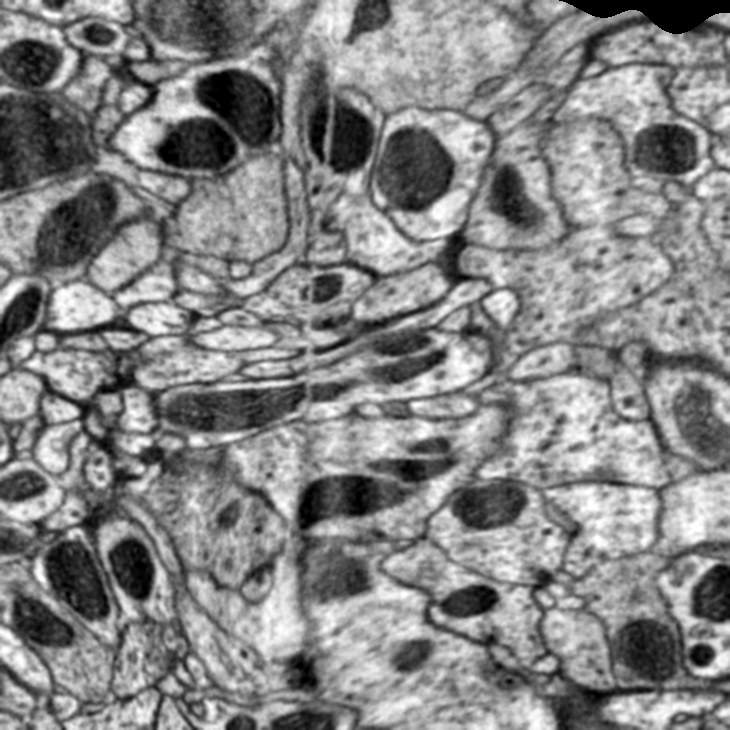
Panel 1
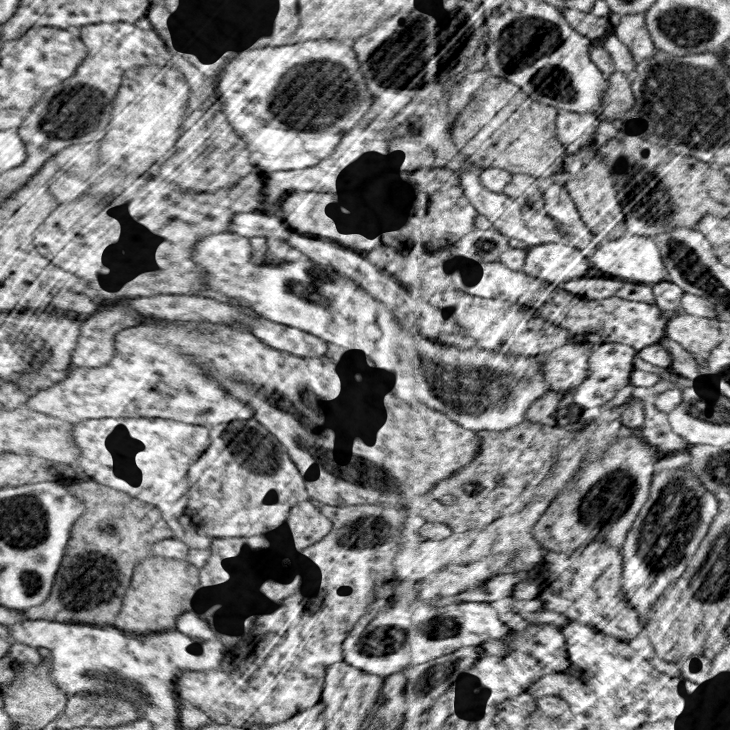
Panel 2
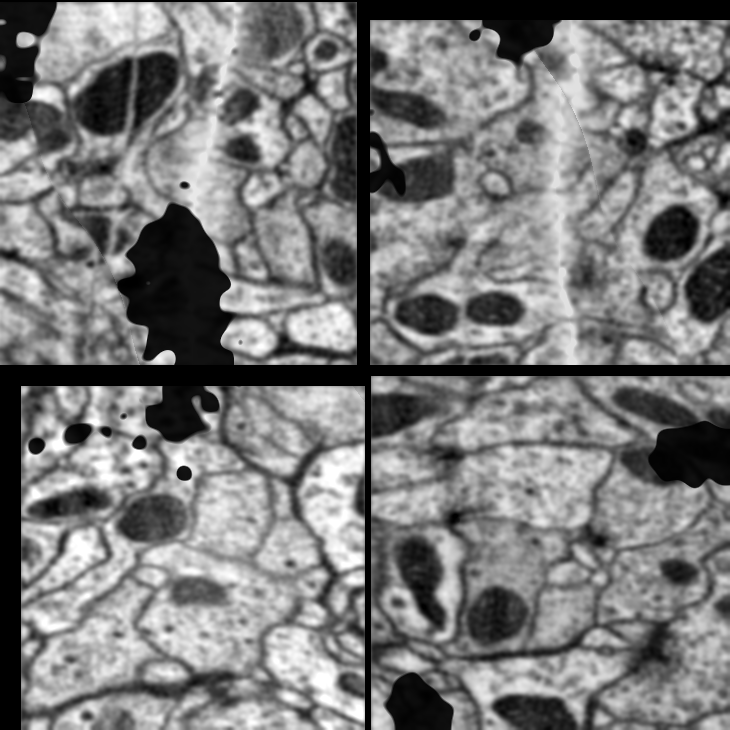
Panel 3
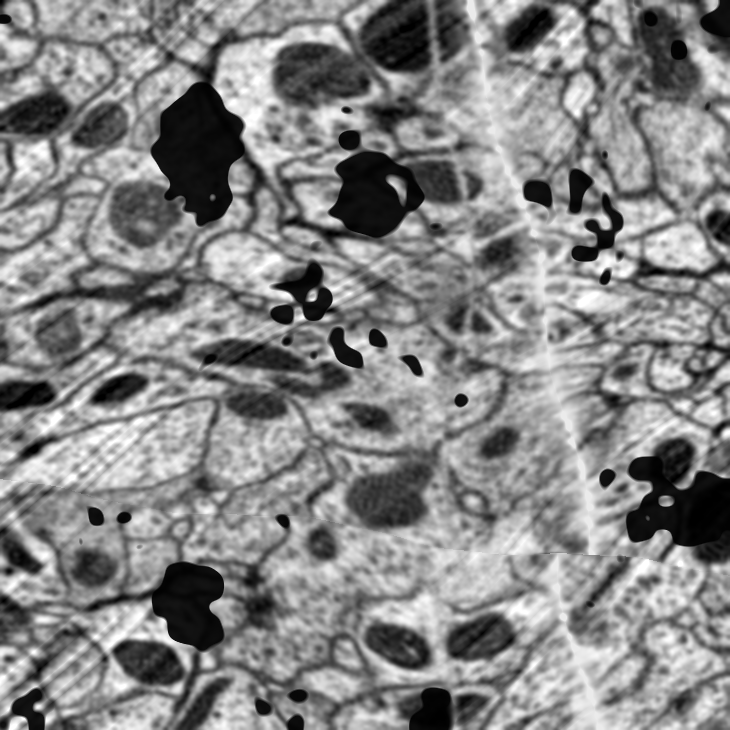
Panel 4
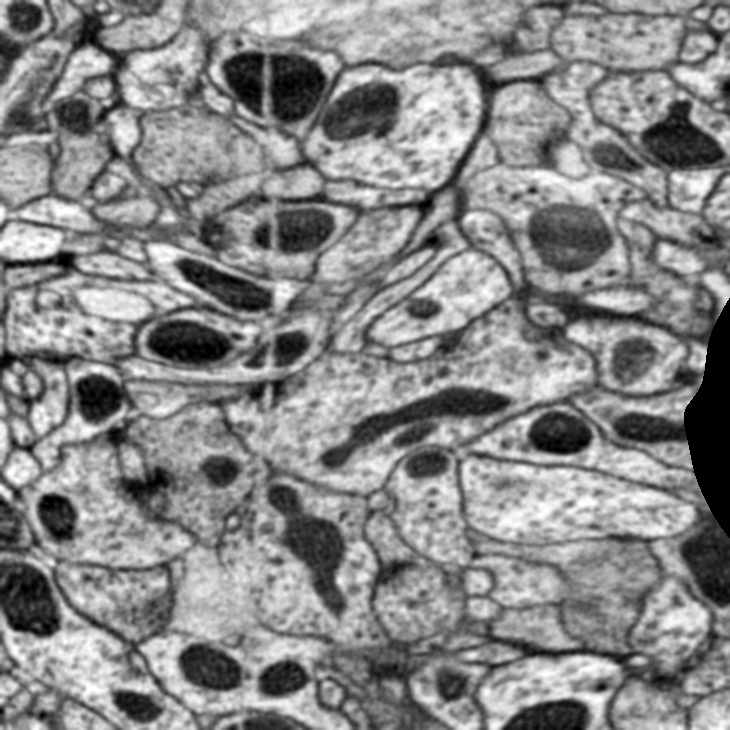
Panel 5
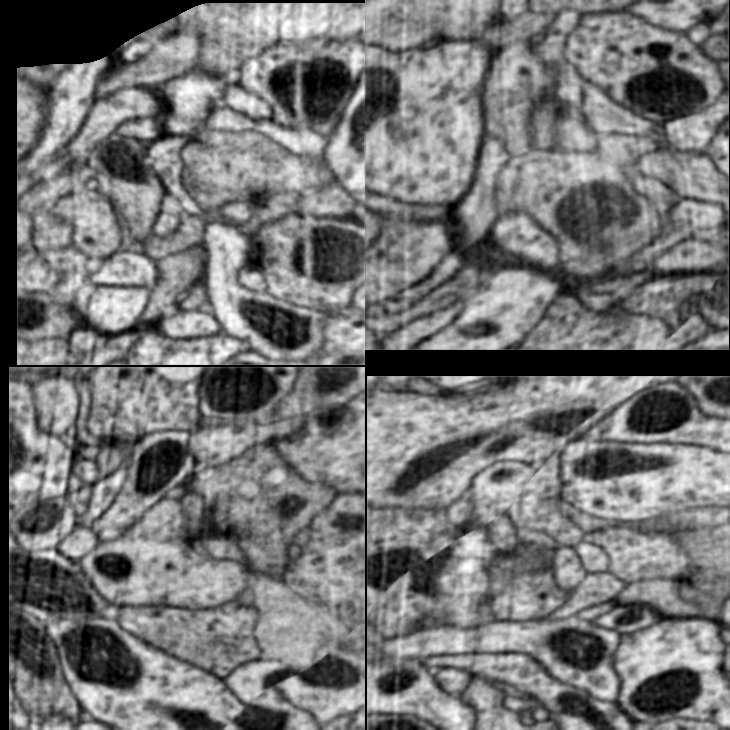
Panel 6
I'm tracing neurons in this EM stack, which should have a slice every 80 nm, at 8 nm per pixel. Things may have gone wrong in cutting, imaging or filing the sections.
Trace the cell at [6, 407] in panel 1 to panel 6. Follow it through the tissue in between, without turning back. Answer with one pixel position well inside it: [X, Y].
[56, 403]

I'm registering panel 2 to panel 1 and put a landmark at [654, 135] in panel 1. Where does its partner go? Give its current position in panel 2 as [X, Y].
[86, 94]

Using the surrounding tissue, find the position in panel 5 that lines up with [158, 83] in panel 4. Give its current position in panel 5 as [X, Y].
[545, 108]

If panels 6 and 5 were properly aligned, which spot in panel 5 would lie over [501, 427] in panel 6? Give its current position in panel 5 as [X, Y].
[433, 402]

